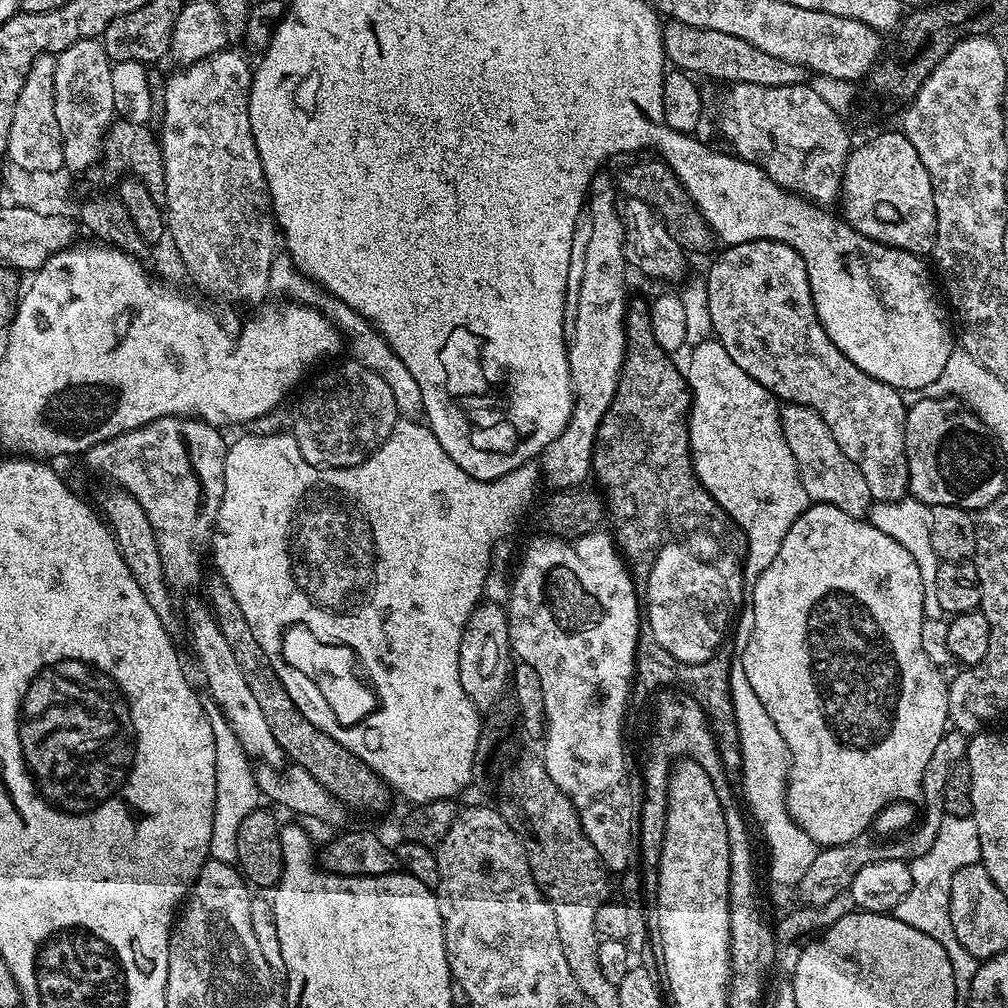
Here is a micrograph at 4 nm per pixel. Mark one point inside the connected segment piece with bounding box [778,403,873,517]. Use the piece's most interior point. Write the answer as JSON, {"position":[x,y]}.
{"position":[828,477]}

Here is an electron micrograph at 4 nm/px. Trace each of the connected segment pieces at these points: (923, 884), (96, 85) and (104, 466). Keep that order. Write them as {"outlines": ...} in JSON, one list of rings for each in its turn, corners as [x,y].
{"outlines":[[[[945,816],[938,826],[938,834],[934,838],[934,846],[926,850],[917,860],[911,861],[910,894],[894,909],[895,916],[906,926],[914,926],[914,930],[922,930],[922,934],[930,934],[942,950],[946,950],[946,958],[950,958],[950,966],[954,966],[954,986],[956,987],[957,1005],[967,1005],[970,994],[970,982],[974,982],[974,974],[978,962],[958,942],[954,934],[954,926],[950,922],[950,882],[954,882],[954,874],[962,870],[962,866],[980,863],[980,843],[978,842],[978,826],[971,816]]],[[[96,38],[74,42],[74,46],[55,53],[55,57],[54,115],[58,117],[58,130],[62,130],[64,168],[78,174],[94,167],[96,160],[98,164],[104,150],[104,135],[116,116],[113,61]]],[[[162,416],[149,424],[143,424],[140,428],[118,434],[101,444],[95,444],[86,453],[88,464],[94,471],[101,472],[104,476],[109,476],[116,483],[113,485],[119,486],[123,491],[131,494],[138,502],[138,506],[142,506],[142,510],[146,512],[146,518],[150,520],[150,526],[156,535],[164,573],[169,585],[172,586],[177,586],[176,584],[198,583],[200,580],[200,571],[204,568],[204,560],[206,564],[206,553],[209,551],[212,543],[212,529],[216,527],[216,515],[220,509],[222,494],[224,493],[224,453],[226,451],[226,440],[220,437],[220,432],[221,429],[217,425],[208,424],[205,420],[198,420],[190,416]]]]}

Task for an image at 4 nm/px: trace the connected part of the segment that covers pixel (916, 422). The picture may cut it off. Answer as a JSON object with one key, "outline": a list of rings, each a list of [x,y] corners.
{"outline":[[[955,396],[926,397],[906,408],[904,449],[911,499],[933,504],[959,504],[979,510],[990,506],[1003,492],[1006,463],[987,425]]]}

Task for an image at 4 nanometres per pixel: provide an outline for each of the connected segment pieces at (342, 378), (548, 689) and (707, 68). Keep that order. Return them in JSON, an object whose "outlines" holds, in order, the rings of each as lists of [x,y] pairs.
{"outlines":[[[[340,364],[324,372],[304,393],[292,412],[290,434],[302,450],[302,458],[319,468],[358,466],[394,430],[398,413],[390,386],[366,366]]],[[[595,530],[575,538],[561,538],[551,534],[539,535],[529,542],[528,549],[525,550],[524,557],[521,558],[520,565],[516,568],[516,577],[512,580],[512,597],[509,598],[508,604],[506,603],[508,641],[513,655],[521,663],[533,666],[535,673],[538,674],[545,717],[545,729],[542,733],[542,741],[544,740],[542,759],[546,770],[550,778],[554,778],[554,786],[558,786],[558,790],[562,790],[562,794],[566,794],[566,798],[570,798],[570,802],[576,807],[586,838],[590,838],[597,856],[600,857],[600,863],[608,869],[609,873],[616,874],[616,872],[626,871],[631,864],[634,864],[640,847],[640,807],[633,803],[633,795],[626,779],[622,738],[626,702],[629,703],[632,681],[635,679],[637,638],[640,636],[642,627],[642,608],[639,603],[636,605],[637,585],[616,547],[615,540],[607,531]]],[[[668,20],[663,25],[663,30],[667,63],[697,77],[709,76],[712,80],[728,80],[732,84],[764,86],[794,85],[807,81],[808,72],[803,65],[767,54],[745,39],[736,38],[734,34],[722,34],[722,30],[702,30],[698,26],[686,26],[686,22],[677,20]]]]}

